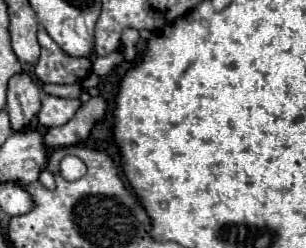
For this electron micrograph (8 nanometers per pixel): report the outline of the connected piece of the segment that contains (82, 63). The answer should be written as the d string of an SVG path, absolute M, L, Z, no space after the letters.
M39 28L39 44L41 44L41 58L35 66L35 78L43 84L75 84L81 82L83 78L89 76L91 72L91 58L67 58L67 54L63 54L63 50L59 50L59 46L55 46L55 42L51 42L51 38L47 38L47 34L43 34L43 28Z

